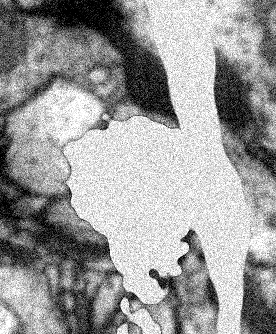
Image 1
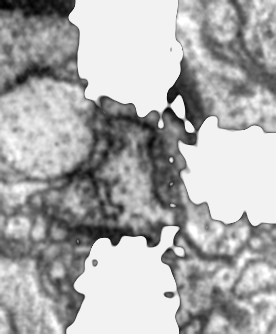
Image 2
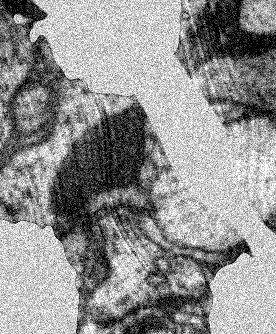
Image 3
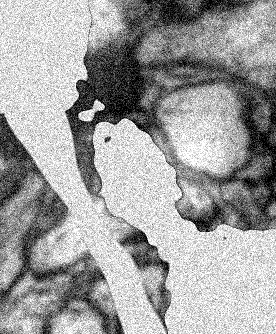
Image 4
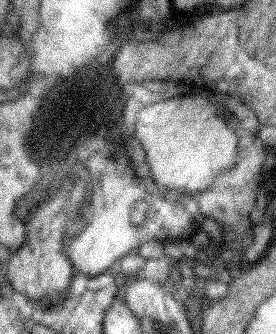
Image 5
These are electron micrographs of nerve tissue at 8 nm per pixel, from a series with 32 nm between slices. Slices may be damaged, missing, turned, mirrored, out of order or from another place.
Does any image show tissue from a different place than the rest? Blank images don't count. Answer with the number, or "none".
none

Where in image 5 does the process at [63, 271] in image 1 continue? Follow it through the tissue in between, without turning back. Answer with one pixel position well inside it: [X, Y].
[215, 291]

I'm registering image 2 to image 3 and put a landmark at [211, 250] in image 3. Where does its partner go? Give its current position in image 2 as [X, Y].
[54, 178]

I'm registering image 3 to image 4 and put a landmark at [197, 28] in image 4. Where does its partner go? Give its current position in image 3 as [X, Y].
[224, 72]

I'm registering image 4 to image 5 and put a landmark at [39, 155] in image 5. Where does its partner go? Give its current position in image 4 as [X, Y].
[5, 150]

